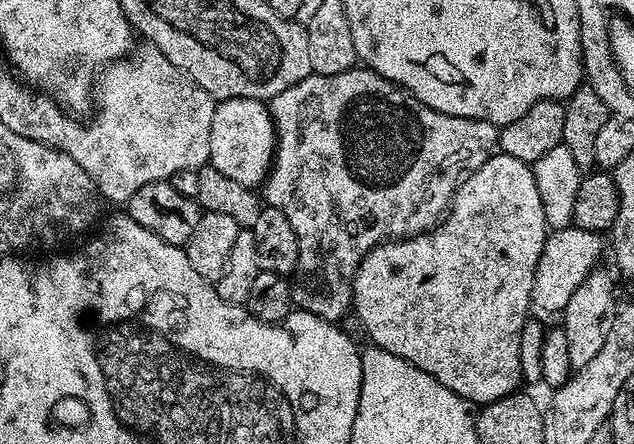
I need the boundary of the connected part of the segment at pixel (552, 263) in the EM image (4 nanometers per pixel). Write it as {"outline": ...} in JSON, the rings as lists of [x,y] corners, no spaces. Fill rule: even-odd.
{"outline":[[[576,227],[552,230],[543,243],[543,255],[539,255],[539,267],[535,267],[535,283],[531,294],[532,308],[542,309],[543,312],[554,313],[554,315],[560,314],[567,307],[571,295],[579,291],[579,283],[583,283],[583,279],[587,279],[587,275],[591,275],[591,271],[598,268],[600,261],[597,260],[601,257],[601,241],[603,241],[602,234],[583,231]]]}

